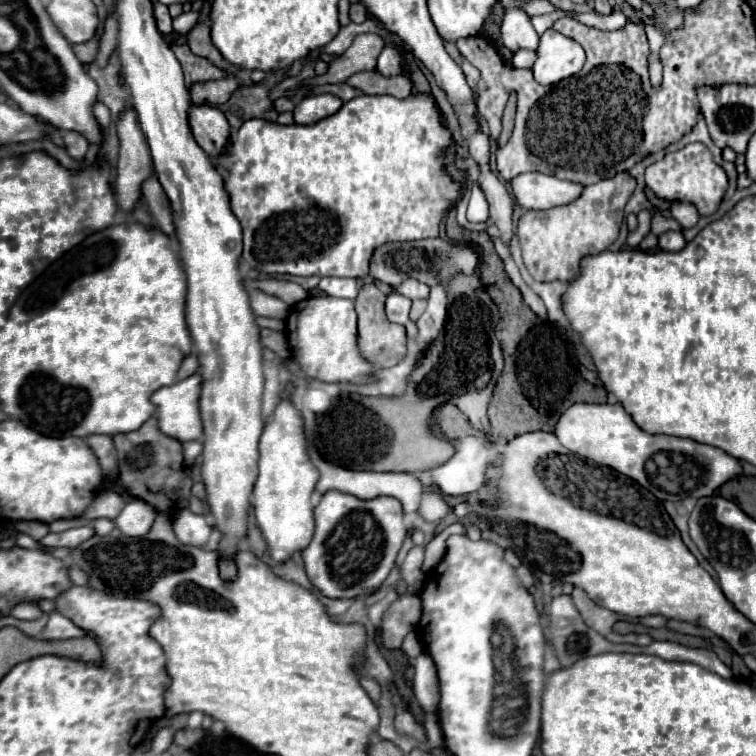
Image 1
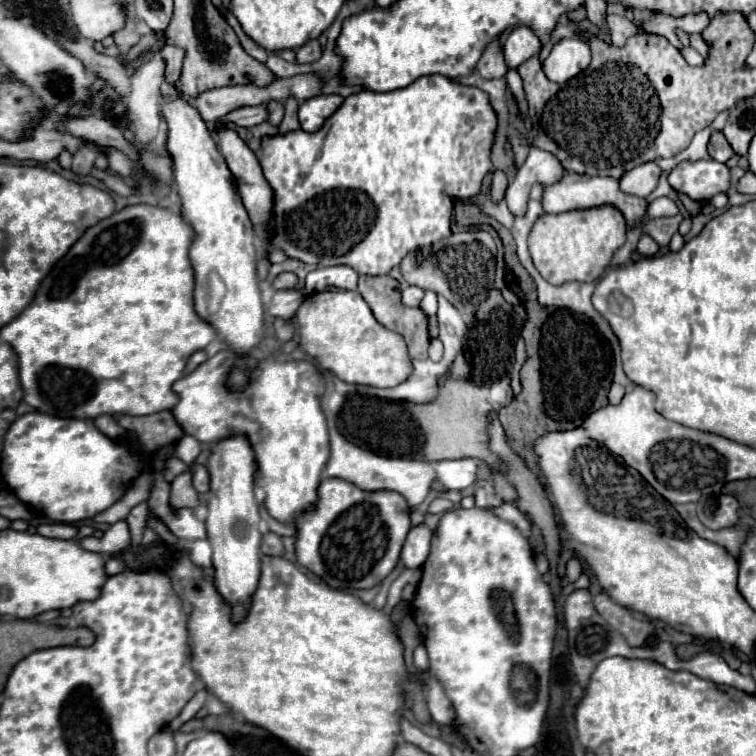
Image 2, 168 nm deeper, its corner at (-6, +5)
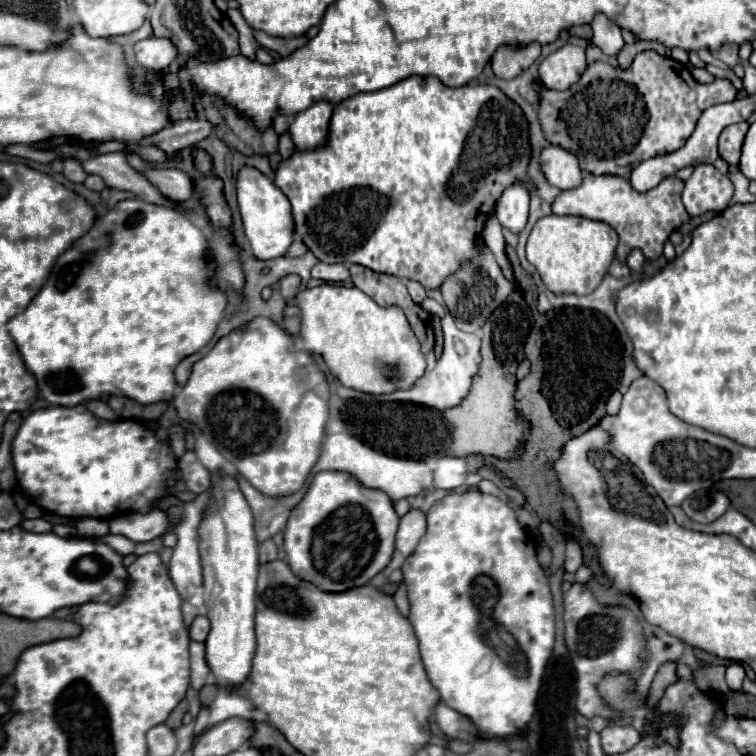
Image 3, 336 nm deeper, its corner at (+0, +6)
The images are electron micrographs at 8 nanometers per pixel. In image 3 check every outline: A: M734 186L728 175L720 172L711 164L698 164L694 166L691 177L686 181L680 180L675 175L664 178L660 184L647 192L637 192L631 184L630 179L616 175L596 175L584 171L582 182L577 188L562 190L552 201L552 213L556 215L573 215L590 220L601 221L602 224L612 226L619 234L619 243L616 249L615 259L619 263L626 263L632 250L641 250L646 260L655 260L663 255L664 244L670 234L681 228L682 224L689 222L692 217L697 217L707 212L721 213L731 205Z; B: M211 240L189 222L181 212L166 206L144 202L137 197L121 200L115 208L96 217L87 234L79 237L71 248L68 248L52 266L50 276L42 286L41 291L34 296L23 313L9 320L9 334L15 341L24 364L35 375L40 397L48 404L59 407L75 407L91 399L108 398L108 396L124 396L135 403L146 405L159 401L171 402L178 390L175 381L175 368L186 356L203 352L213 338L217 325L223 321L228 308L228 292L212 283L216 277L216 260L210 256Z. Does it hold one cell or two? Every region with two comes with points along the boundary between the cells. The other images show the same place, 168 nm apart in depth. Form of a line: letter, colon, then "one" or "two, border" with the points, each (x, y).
A: two, border (685, 181), (681, 193), (681, 201), (691, 217)
B: one

